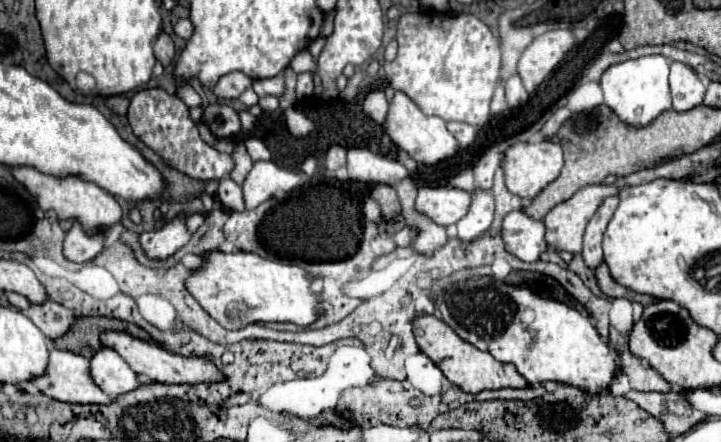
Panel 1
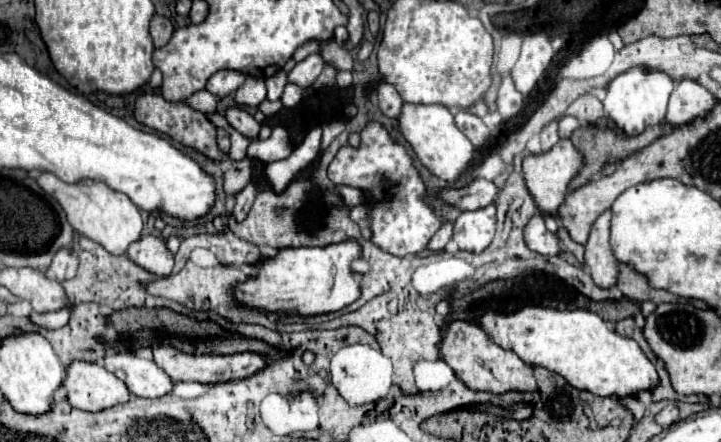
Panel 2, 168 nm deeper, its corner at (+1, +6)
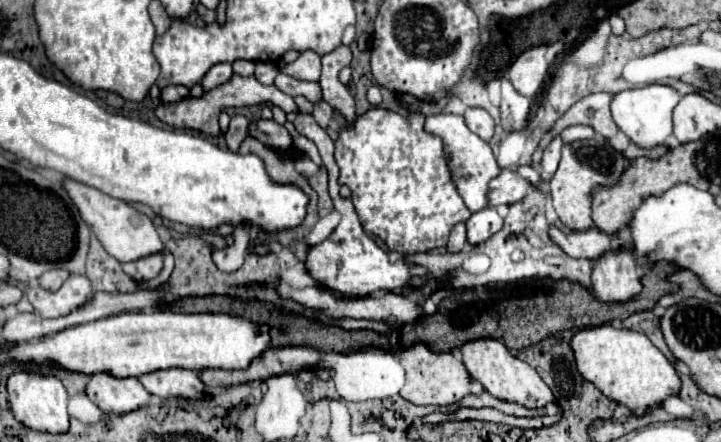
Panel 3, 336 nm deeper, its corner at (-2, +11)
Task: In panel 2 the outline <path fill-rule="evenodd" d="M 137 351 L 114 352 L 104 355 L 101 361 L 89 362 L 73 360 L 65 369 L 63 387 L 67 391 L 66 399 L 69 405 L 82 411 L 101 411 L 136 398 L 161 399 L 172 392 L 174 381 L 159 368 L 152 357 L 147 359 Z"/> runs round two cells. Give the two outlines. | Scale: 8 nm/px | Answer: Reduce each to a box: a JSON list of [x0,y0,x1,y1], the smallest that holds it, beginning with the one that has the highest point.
[[102,351,174,400],[62,360,133,411]]

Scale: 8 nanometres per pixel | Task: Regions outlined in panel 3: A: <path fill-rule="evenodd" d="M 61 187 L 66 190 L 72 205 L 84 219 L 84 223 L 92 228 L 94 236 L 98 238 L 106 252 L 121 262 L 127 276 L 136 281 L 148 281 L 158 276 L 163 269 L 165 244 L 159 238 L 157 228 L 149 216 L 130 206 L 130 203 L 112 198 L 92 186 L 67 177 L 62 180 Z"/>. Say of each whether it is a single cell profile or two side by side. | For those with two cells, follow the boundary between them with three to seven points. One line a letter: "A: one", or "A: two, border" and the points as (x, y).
A: two, border (163, 254), (158, 252), (146, 255), (140, 259), (121, 263)

